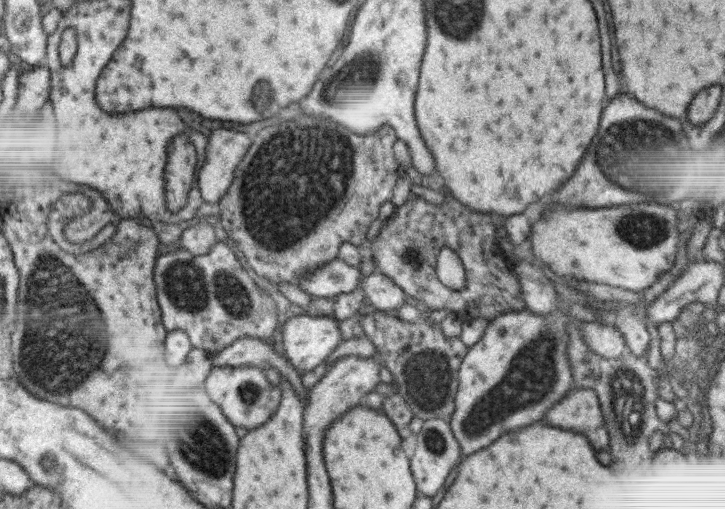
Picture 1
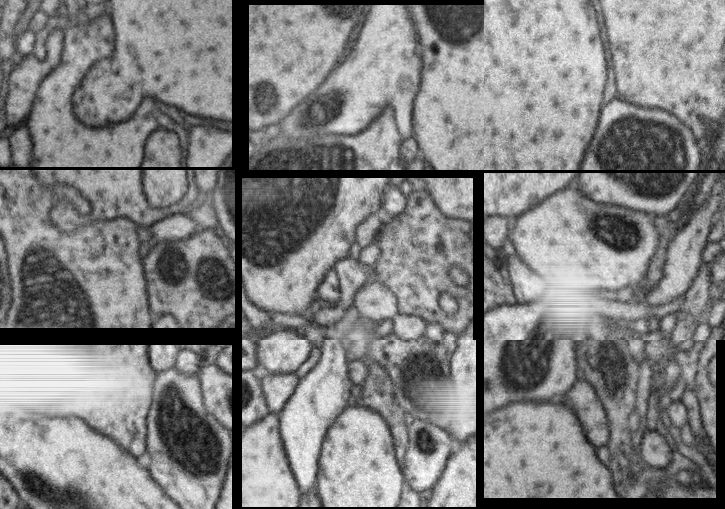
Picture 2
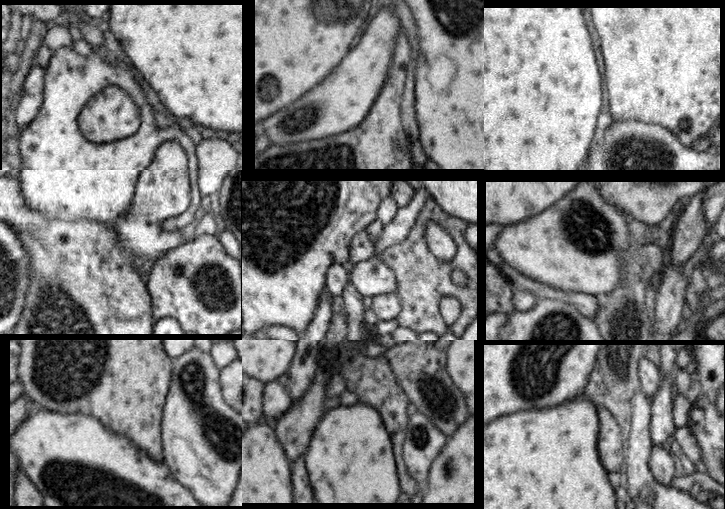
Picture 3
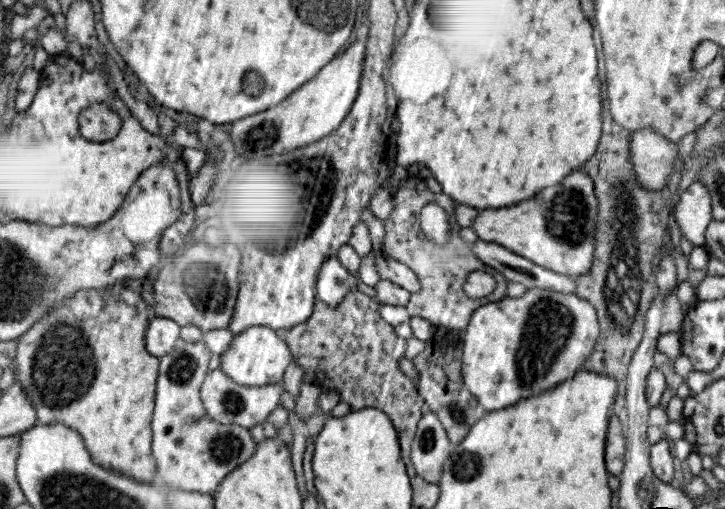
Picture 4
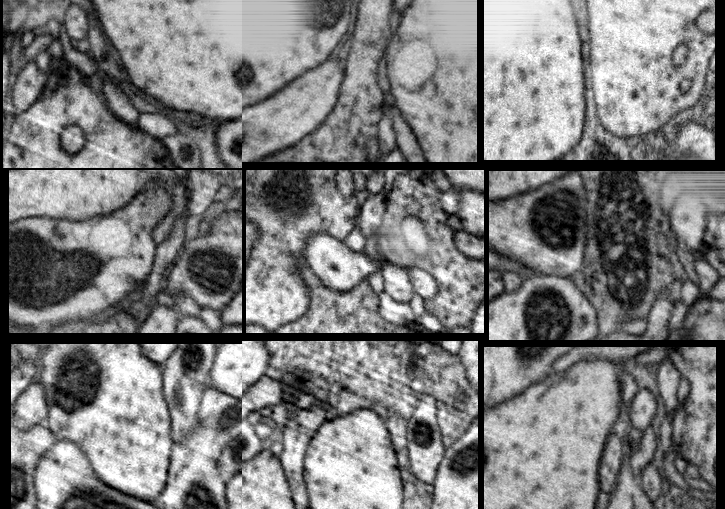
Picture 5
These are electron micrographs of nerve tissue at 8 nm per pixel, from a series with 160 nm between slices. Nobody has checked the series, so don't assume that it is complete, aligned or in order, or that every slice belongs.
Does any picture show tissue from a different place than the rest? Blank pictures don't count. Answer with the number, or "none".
none

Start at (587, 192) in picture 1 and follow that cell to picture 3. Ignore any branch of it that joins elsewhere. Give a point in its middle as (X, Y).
(638, 165)

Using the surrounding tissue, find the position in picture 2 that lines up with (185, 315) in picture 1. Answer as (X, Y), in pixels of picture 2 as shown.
(178, 303)

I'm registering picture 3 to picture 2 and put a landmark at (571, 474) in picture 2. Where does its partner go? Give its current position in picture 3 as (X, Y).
(579, 491)

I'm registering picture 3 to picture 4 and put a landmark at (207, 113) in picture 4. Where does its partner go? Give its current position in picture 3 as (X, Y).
(209, 118)

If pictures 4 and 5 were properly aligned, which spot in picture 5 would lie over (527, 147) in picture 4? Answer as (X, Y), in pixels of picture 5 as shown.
(516, 137)

